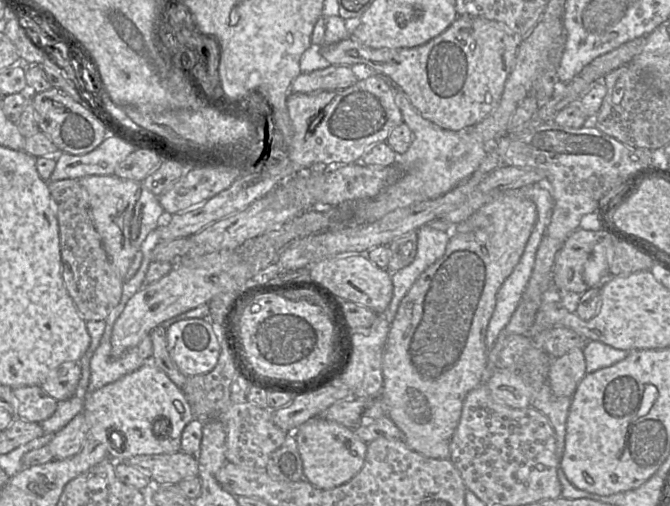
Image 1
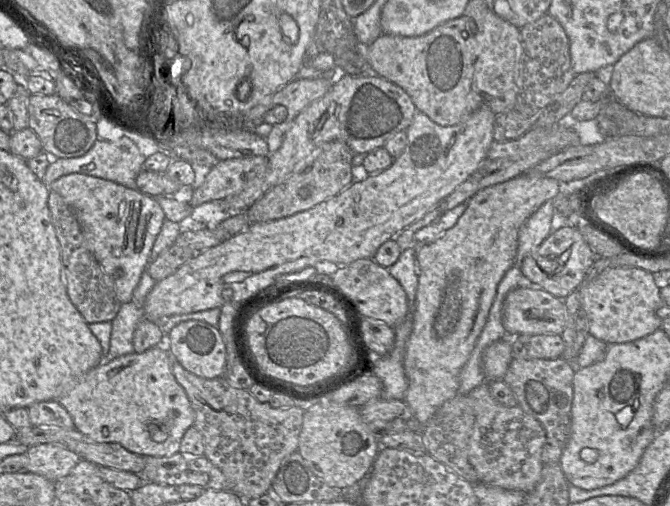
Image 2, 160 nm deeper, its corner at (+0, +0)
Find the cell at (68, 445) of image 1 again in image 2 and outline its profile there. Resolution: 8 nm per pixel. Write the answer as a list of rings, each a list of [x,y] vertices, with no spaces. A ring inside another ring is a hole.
[[[53,443],[30,446],[26,457],[27,464],[21,472],[38,474],[54,483],[66,477],[81,460],[75,452]]]

